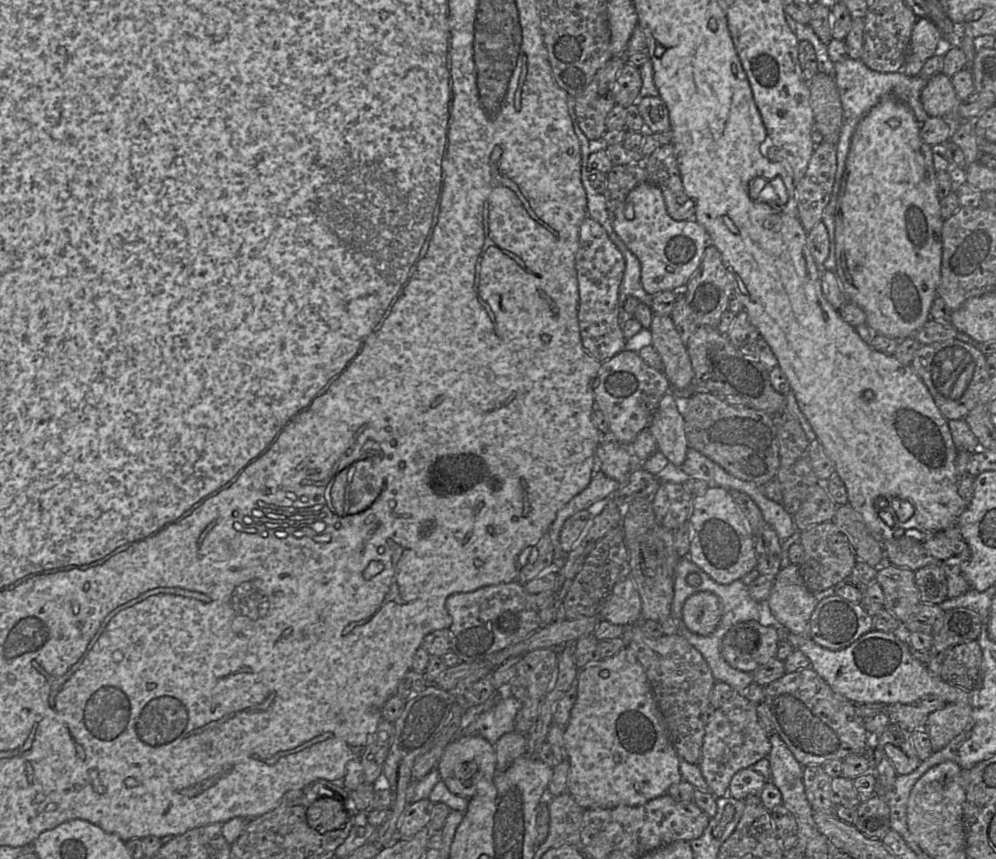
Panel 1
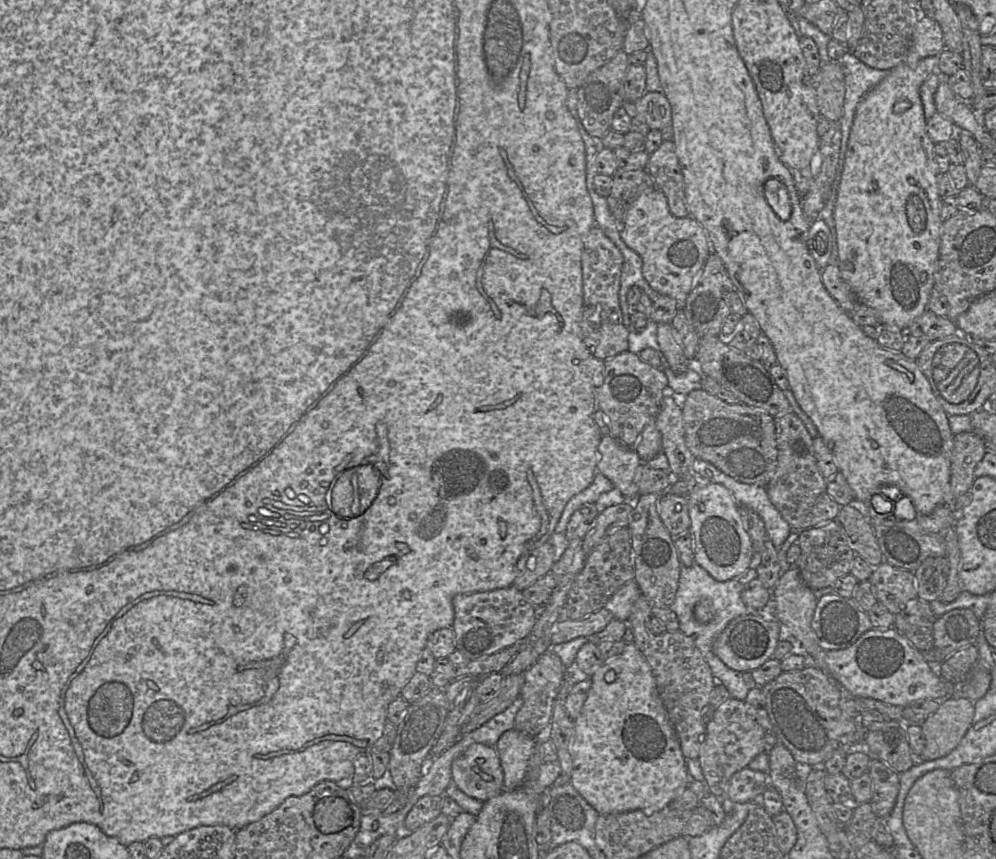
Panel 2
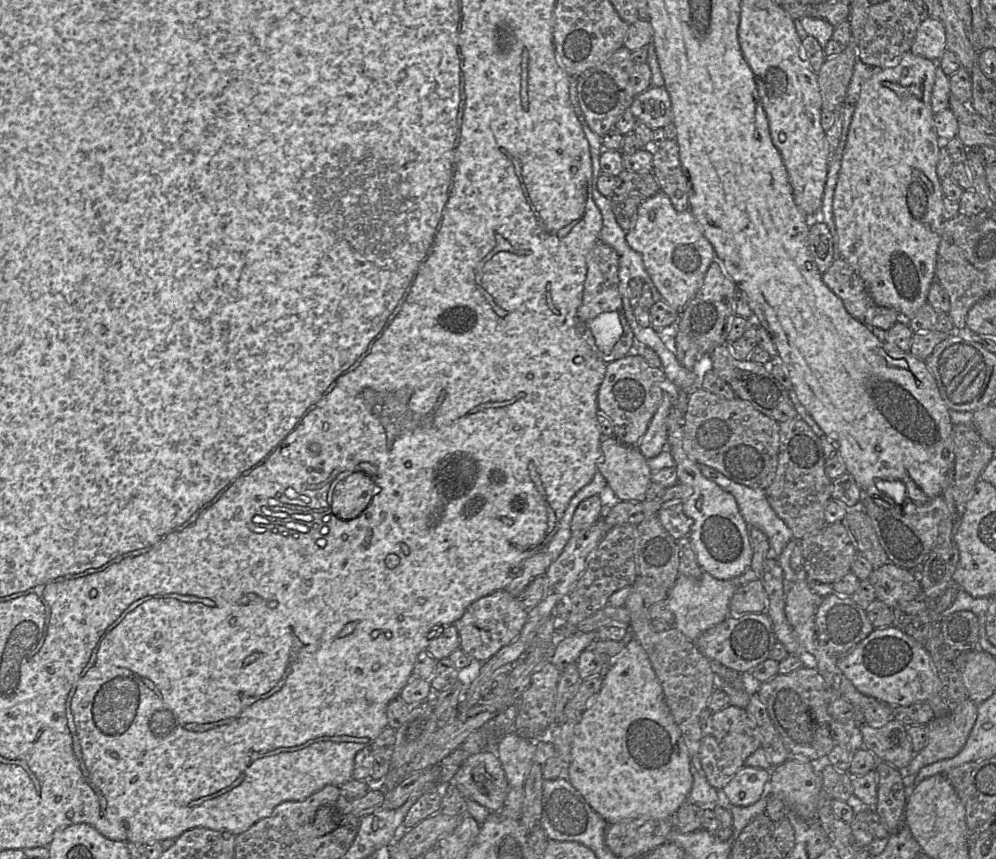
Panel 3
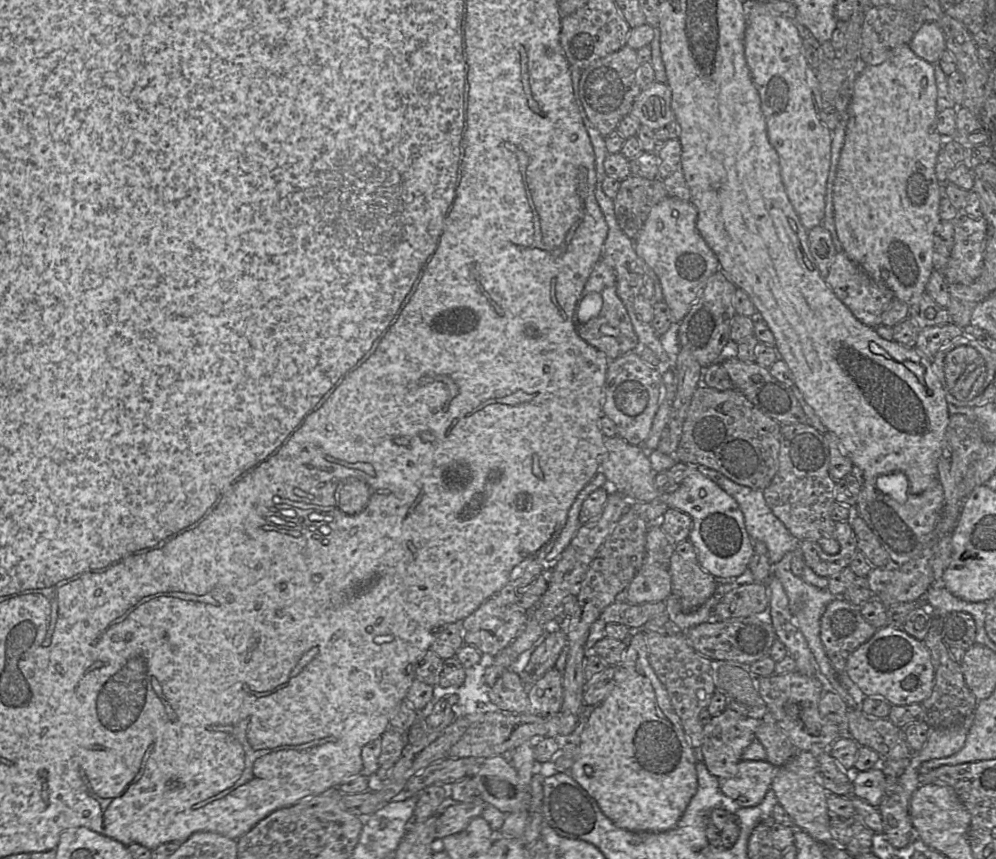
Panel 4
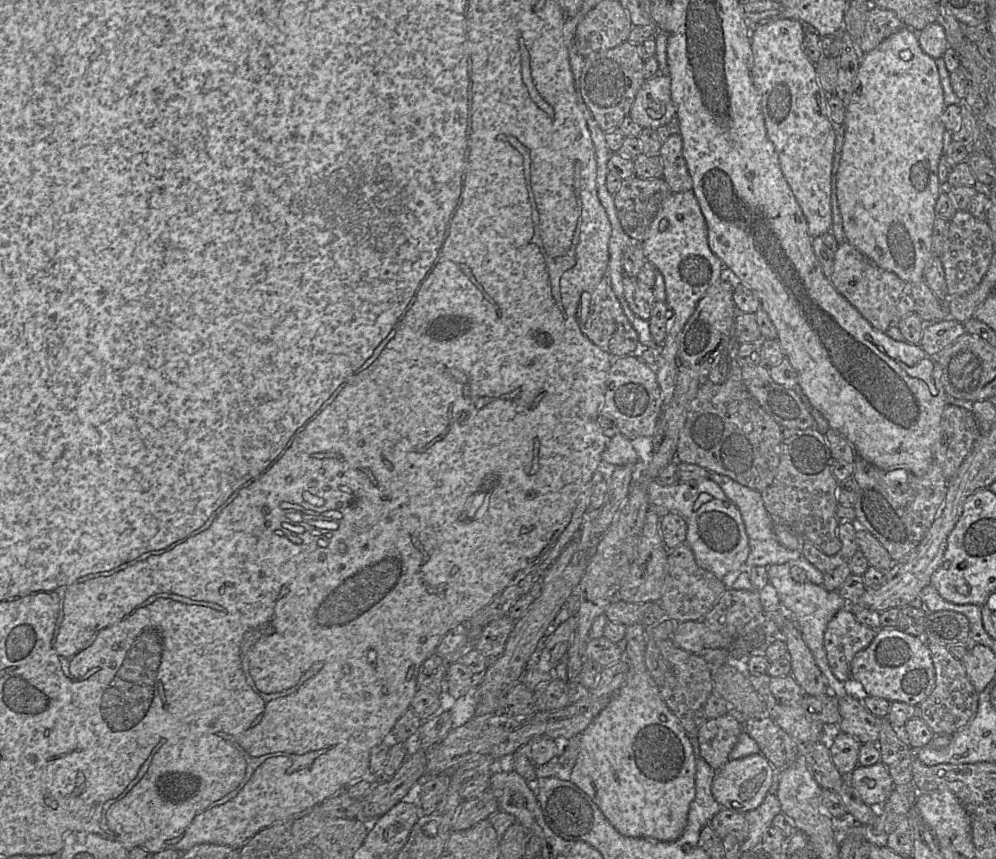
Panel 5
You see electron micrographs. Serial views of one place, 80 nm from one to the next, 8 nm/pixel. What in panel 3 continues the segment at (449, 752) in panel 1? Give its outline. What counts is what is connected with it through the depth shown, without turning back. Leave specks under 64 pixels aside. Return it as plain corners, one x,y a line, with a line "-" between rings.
493,749
468,757
455,774
452,784
468,799
491,812
503,809
509,792
506,774

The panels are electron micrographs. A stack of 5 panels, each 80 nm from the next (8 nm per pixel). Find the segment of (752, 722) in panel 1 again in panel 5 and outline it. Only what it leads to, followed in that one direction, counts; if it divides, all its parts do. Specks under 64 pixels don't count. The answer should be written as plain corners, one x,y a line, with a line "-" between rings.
729,713
708,719
698,728
700,757
714,770
720,769
729,760
729,754
743,730
744,725

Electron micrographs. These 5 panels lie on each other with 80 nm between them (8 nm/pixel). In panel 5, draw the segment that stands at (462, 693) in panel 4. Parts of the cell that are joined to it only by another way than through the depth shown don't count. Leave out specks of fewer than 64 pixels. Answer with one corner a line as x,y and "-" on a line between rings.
484,672
473,674
470,688
458,699
454,699
447,691
439,695
441,709
450,713
452,729
459,728
475,717
476,692
483,676

